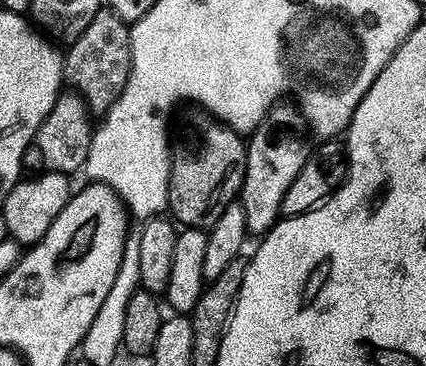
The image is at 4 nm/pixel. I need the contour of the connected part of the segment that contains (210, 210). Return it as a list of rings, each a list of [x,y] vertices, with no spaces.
[[[204,114],[201,120],[196,120],[189,126],[188,140],[171,149],[172,169],[168,175],[168,207],[171,219],[177,225],[184,228],[209,229],[226,214],[226,206],[230,206],[240,194],[240,187],[244,185],[246,174],[246,158],[248,157],[248,145],[245,137],[227,124],[221,124],[219,120]]]

